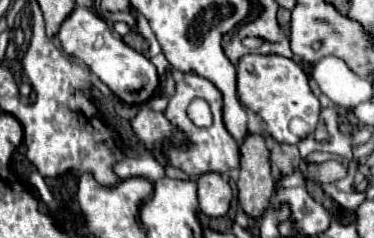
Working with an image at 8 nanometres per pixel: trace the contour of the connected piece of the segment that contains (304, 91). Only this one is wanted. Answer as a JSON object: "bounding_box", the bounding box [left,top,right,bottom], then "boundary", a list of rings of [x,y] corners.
{"bounding_box":[237,54,319,144],"boundary":[[[247,54],[237,64],[237,90],[243,106],[255,110],[267,124],[267,132],[277,142],[297,144],[299,136],[291,132],[289,124],[293,118],[307,122],[311,128],[319,122],[319,100],[309,88],[305,70],[293,60],[279,54]]]}

